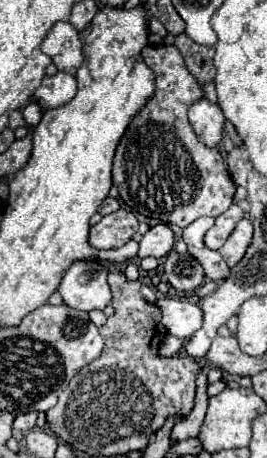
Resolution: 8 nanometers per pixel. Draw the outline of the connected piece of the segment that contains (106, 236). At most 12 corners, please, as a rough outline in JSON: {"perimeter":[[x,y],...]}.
{"perimeter":[[120,208],[90,228],[94,248],[122,248],[138,230],[135,214]]}

